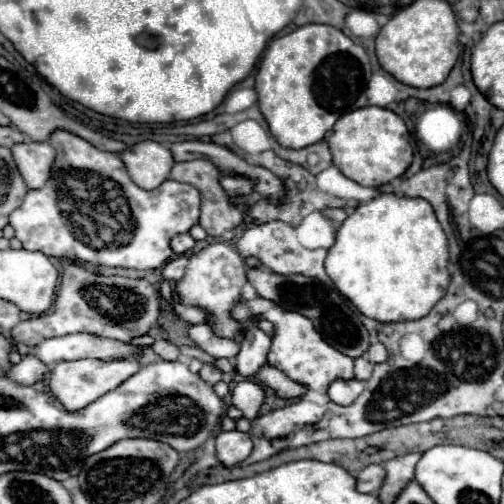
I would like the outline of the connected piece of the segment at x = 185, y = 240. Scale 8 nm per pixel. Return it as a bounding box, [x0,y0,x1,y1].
[170,234,194,254]

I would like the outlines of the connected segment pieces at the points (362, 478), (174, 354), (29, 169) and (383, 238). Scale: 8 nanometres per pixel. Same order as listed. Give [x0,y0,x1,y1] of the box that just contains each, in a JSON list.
[[356,464,386,494],[152,340,180,360],[12,142,54,188],[326,194,450,322]]

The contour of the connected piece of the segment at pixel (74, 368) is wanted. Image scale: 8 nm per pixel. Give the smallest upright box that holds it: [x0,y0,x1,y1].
[48,360,140,410]

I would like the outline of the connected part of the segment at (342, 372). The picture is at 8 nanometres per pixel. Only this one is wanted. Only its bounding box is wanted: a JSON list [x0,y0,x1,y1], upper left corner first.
[232,298,354,394]

